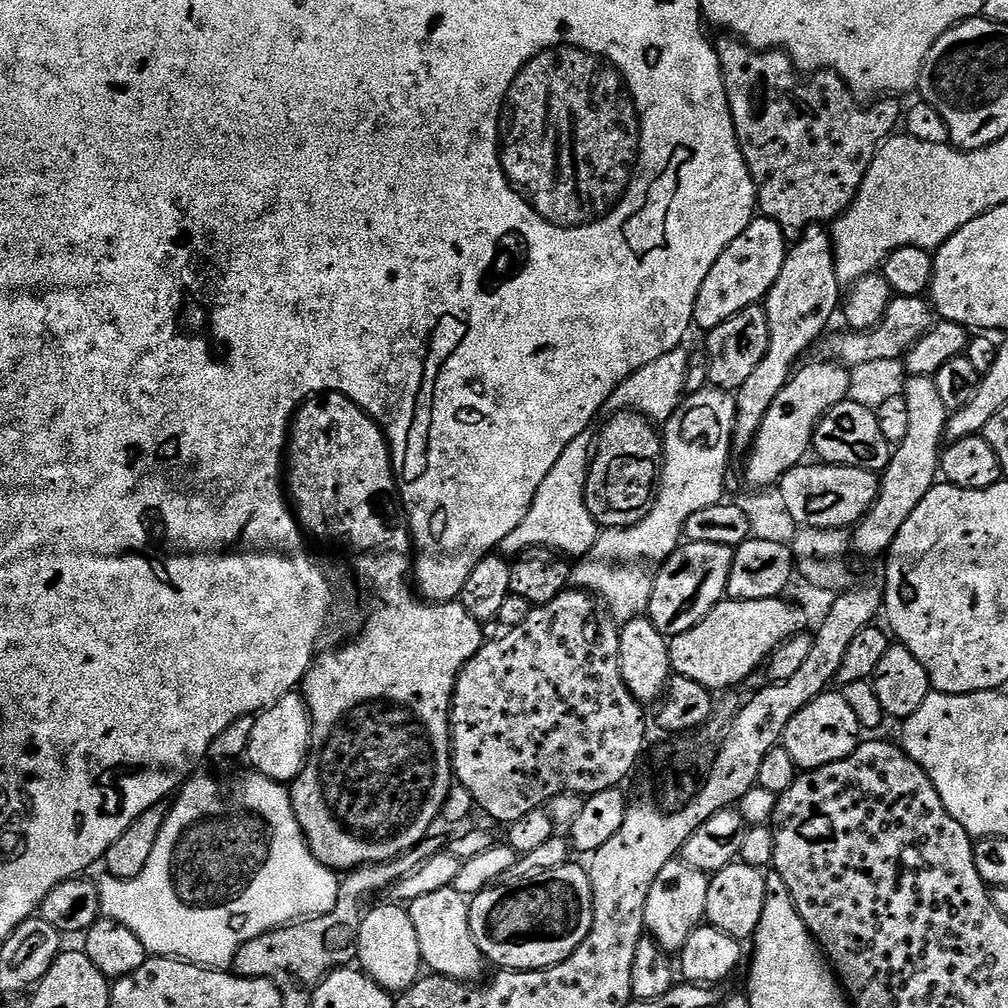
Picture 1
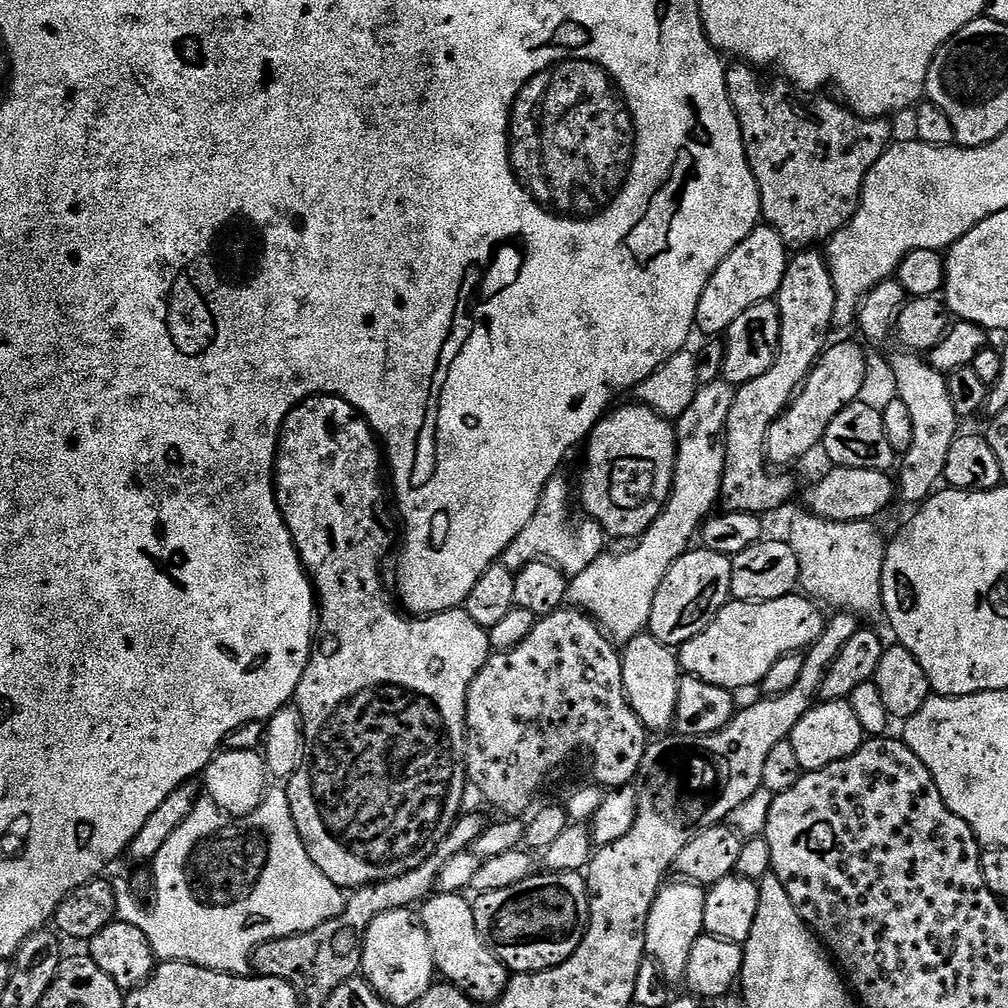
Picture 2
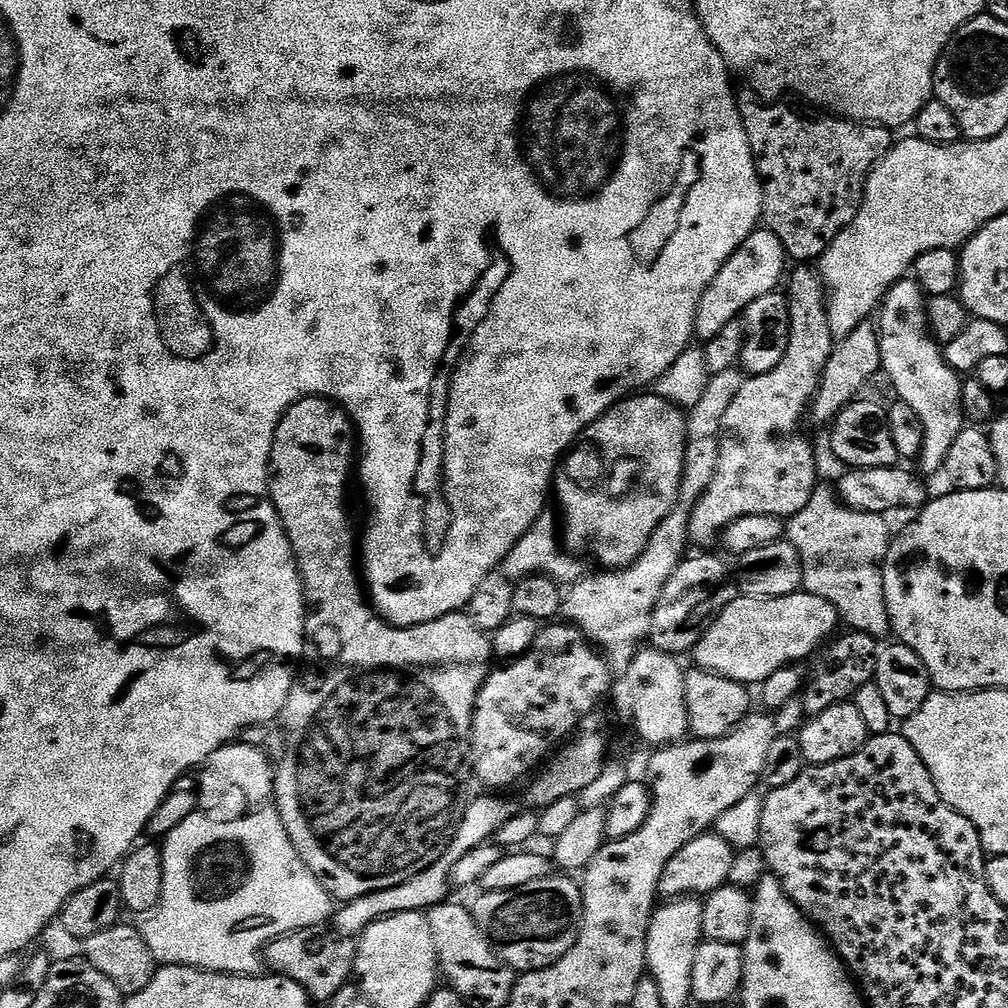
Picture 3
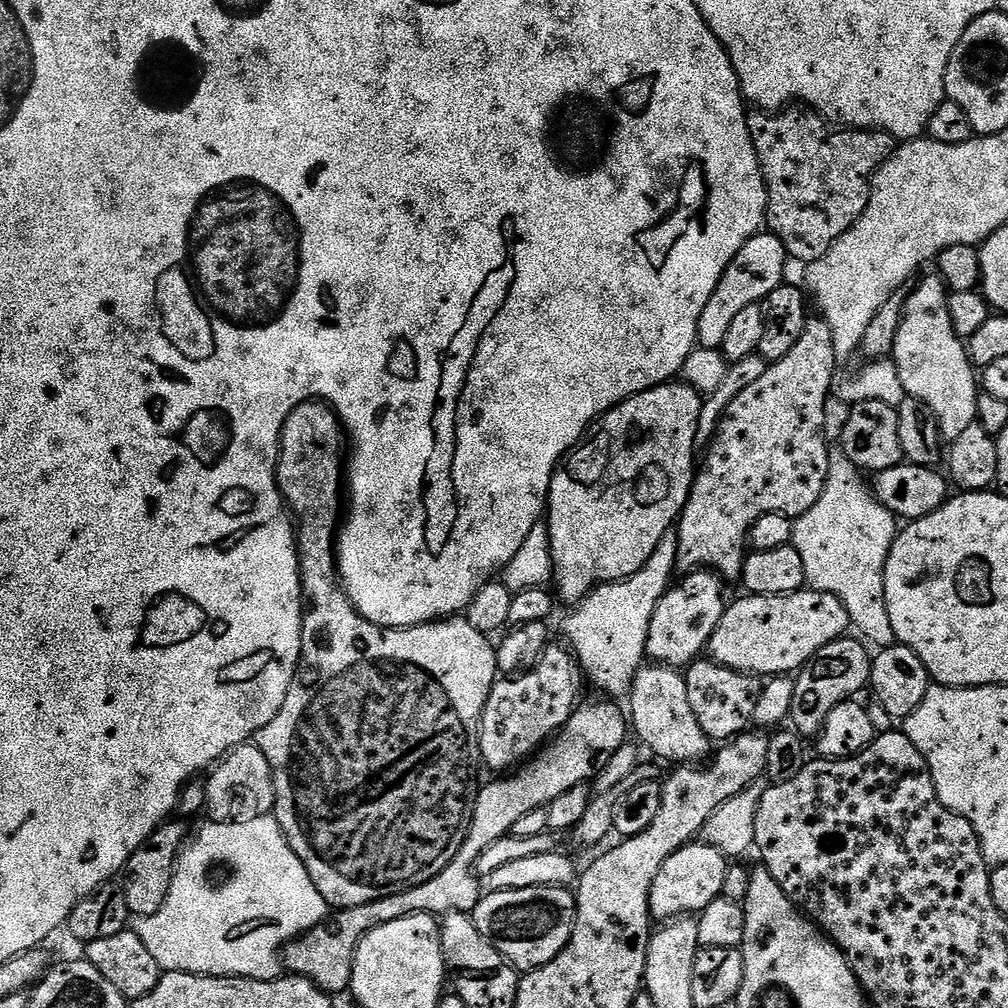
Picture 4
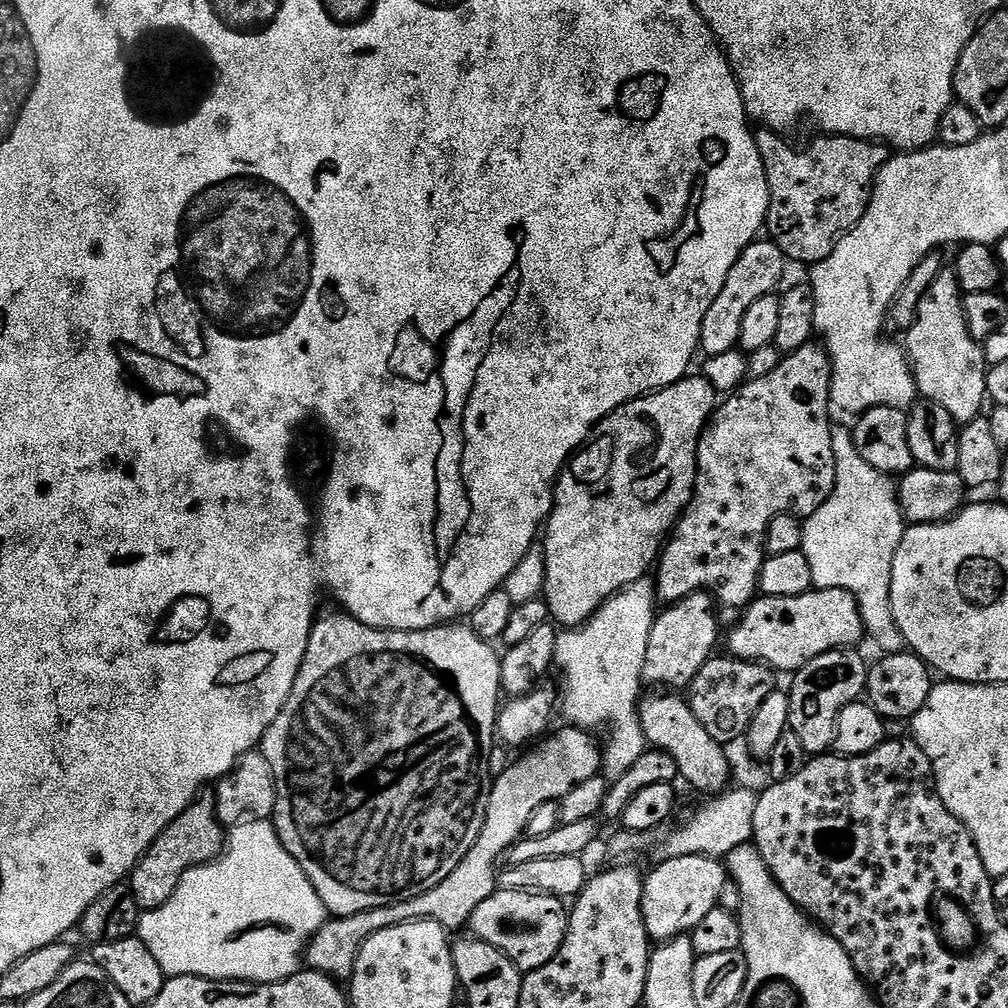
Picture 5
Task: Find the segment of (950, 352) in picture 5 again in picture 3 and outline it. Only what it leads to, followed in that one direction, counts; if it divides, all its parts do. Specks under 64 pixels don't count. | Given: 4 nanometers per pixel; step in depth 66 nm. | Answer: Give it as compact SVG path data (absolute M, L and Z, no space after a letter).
M908 278L897 282L884 295L884 302L878 309L878 331L882 350L880 367L883 375L888 375L888 380L896 391L895 399L910 406L918 414L924 427L919 471L939 473L946 462L946 454L950 454L950 446L954 446L954 438L958 438L958 434L966 426L964 385L961 373L948 365L943 347L930 331L928 309L925 301L920 301L919 295L921 293Z

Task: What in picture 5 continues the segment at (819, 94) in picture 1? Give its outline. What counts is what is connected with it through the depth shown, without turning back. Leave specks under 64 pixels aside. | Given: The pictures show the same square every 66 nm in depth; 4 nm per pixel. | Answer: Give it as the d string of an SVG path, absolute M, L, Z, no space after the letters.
M767 126L755 133L758 154L768 175L768 219L766 232L772 243L783 250L789 261L815 266L821 264L834 250L836 241L845 236L866 214L866 206L872 197L872 186L880 168L890 159L889 145L883 142L859 140L853 136L817 135L813 144L795 148L783 140L779 131Z

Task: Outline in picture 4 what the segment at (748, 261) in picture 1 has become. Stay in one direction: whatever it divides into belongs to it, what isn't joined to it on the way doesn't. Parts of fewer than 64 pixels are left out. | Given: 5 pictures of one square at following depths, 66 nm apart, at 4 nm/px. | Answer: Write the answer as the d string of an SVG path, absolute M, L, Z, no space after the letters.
M764 230L751 236L722 274L710 302L706 302L706 310L702 310L696 335L699 347L720 348L731 324L734 323L734 317L746 310L746 306L767 300L773 290L785 283L784 267L787 264L790 264L789 254L780 239L773 236L771 231Z

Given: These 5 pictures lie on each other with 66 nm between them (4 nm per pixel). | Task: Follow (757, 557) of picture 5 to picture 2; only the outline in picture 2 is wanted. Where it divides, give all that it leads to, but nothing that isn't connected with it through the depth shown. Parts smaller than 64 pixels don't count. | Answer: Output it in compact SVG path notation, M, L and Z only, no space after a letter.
M816 250L797 251L788 261L775 301L782 318L780 352L762 378L754 378L736 388L736 397L724 427L724 477L720 500L730 512L772 512L782 507L796 488L795 482L784 473L787 471L770 467L764 447L770 426L792 403L792 397L812 373L812 367L829 343L828 331L834 328L832 319L836 295L827 259L821 253L819 256Z

